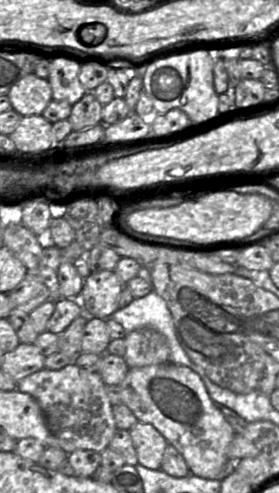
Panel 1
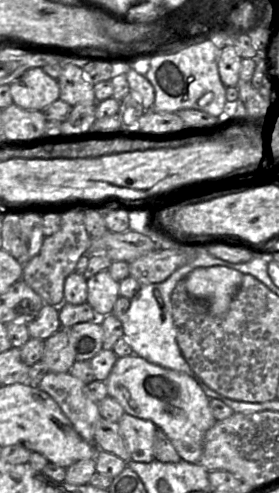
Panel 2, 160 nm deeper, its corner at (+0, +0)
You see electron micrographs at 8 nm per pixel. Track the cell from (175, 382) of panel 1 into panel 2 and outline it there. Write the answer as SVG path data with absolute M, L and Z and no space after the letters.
M132 354L118 357L105 382L108 395L116 399L126 413L152 421L167 435L182 460L199 463L204 449L205 435L217 421L210 408L210 399L193 378L183 372L161 367Z

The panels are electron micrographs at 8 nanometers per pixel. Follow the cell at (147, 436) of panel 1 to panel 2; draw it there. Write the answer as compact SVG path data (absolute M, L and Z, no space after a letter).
M124 413L118 421L131 460L149 463L154 458L154 438L157 426L150 420Z

